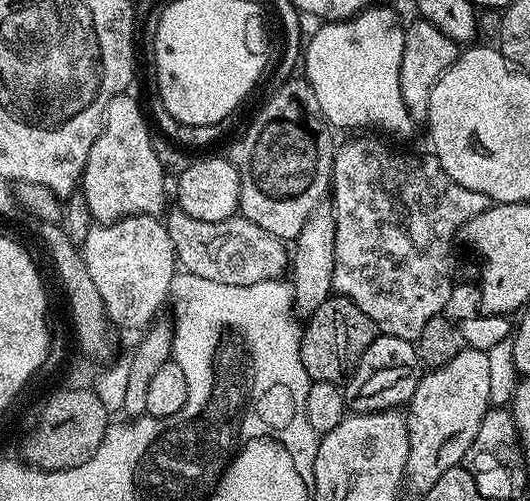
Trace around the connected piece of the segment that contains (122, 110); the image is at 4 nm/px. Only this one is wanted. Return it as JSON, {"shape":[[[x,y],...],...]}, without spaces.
{"shape":[[[129,92],[121,93],[108,103],[102,130],[96,143],[92,143],[88,163],[82,172],[80,192],[88,203],[91,218],[98,223],[158,215],[167,208],[168,176],[152,149],[152,129],[147,114],[143,106],[142,109],[138,106],[137,99],[130,96]]]}

